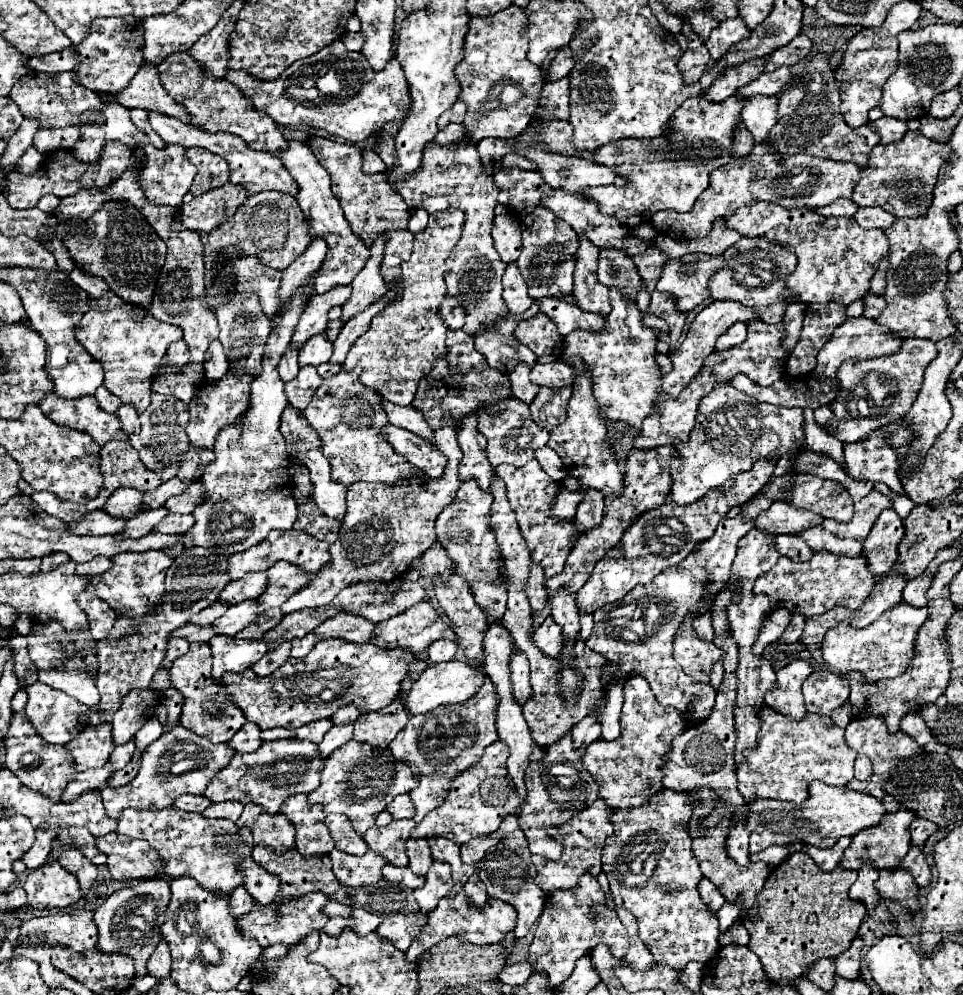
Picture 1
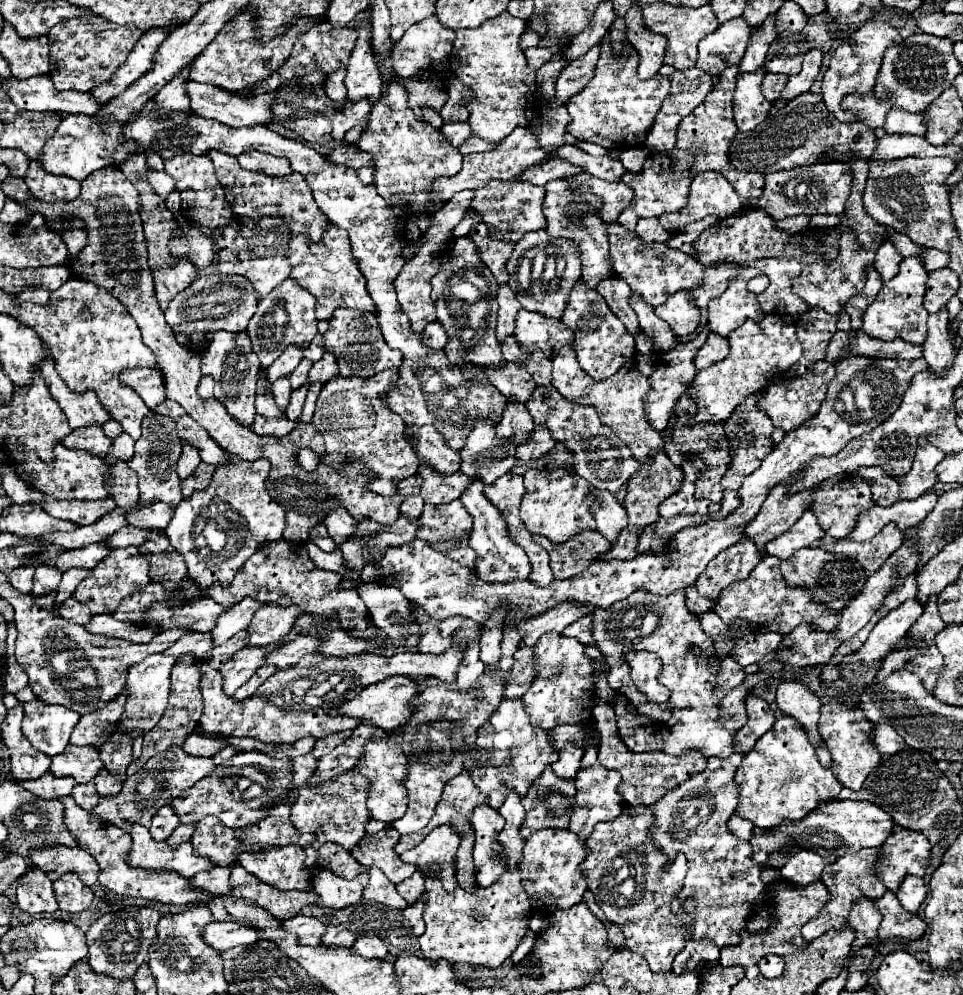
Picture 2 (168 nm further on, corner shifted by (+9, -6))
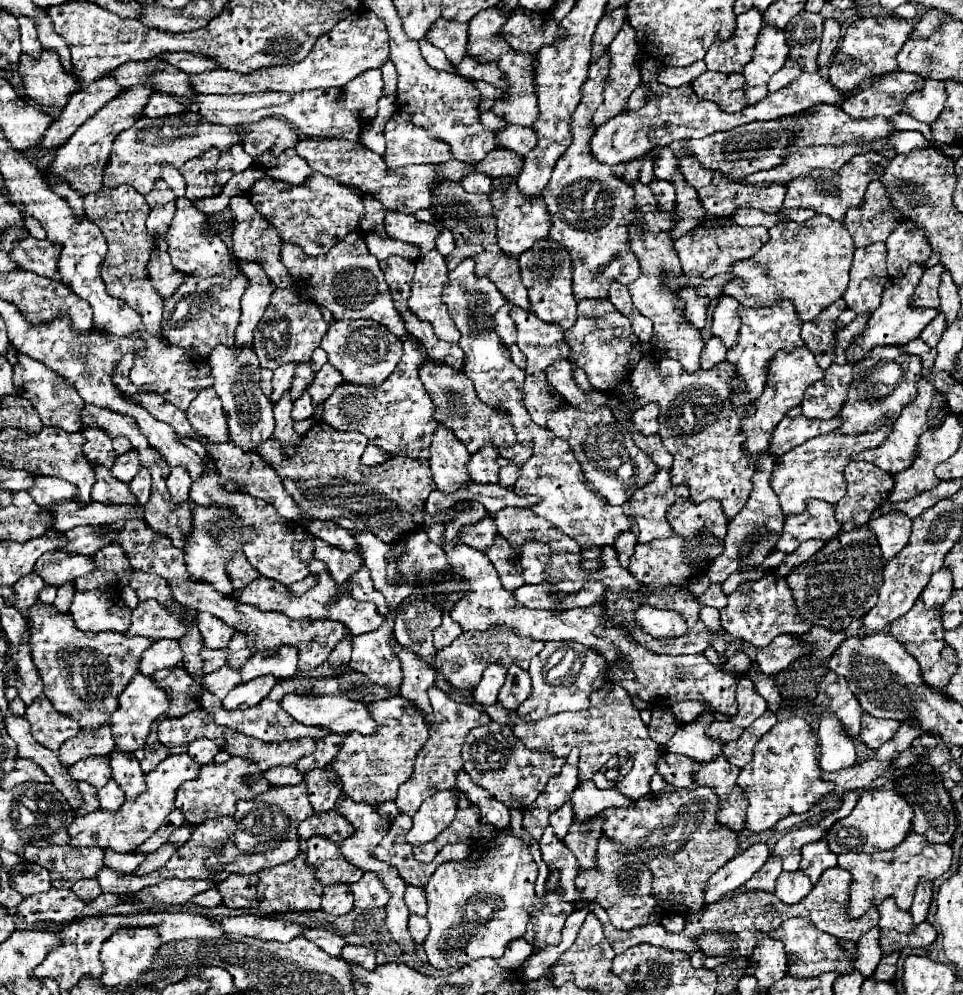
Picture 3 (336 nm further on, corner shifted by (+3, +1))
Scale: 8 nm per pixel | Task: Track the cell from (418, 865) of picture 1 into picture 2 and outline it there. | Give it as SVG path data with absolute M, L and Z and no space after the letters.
M415 870L409 878L405 878L403 882L397 884L397 890L409 904L413 904L419 898L419 894L423 892L423 886L425 886L425 874L421 870Z

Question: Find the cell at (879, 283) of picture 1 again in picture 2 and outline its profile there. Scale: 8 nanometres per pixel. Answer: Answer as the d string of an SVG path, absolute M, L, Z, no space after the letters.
M889 242L881 244L881 248L877 250L877 258L875 258L873 266L875 266L875 270L879 272L879 276L881 276L883 282L889 282L889 280L897 274L901 258L903 258L903 256L901 256Z

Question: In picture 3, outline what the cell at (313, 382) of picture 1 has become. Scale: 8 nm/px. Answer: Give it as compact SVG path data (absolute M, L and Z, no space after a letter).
M307 391L295 401L293 405L293 421L303 421L303 419L309 419L313 415L313 405L311 405L311 397L307 395Z

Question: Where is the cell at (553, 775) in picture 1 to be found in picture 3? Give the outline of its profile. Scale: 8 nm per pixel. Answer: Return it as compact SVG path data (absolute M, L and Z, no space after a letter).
M565 803L561 809L557 809L553 815L551 815L551 827L555 831L555 835L559 839L565 839L567 835L567 829L571 827L573 823L573 811L571 811L571 803Z

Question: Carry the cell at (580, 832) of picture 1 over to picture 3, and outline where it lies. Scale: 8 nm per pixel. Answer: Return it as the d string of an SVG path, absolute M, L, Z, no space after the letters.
M551 827L545 829L539 841L539 847L541 847L541 857L547 863L547 867L551 871L559 871L561 875L557 895L561 895L565 901L577 899L581 895L575 889L575 875L579 873L579 865L577 865L577 859L571 855L569 847L553 835Z

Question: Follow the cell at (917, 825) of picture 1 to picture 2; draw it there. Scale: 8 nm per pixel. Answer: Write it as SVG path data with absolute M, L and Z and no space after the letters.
M905 828L893 832L881 846L879 876L885 886L897 892L903 876L925 876L925 868L929 864L929 850L931 844L919 832Z

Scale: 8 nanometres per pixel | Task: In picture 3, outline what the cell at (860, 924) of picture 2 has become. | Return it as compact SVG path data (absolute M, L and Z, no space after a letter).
M871 929L867 931L859 941L857 941L857 961L855 961L855 969L863 975L863 977L871 977L873 971L877 969L879 961L881 961L881 947L879 947L879 929Z

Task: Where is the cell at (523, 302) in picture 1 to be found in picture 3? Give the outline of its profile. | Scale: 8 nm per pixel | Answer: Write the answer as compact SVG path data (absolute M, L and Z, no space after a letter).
M505 303L495 315L493 315L493 319L495 319L495 333L499 335L499 339L501 339L501 343L503 345L511 345L511 343L515 343L515 337L517 337L517 329L515 329L515 323L513 323L513 319L509 317L509 311L513 309L513 305L511 303Z

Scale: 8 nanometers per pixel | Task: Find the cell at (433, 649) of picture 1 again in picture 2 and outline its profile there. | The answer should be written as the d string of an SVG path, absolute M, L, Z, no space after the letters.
M437 628L427 630L419 642L419 650L427 652L427 654L445 654L445 650L449 650L449 646L451 646L451 638L441 638Z

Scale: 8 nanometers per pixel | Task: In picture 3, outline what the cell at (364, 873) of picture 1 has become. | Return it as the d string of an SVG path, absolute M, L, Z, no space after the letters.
M327 885L321 897L321 909L331 915L345 915L353 909L353 899L347 885Z

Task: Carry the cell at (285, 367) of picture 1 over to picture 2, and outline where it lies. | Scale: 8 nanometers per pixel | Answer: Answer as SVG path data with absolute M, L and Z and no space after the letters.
M285 376L285 378L277 378L277 382L271 384L271 392L273 392L273 398L275 398L277 406L279 406L281 410L285 410L287 404L289 404L289 394L291 394L289 376Z

